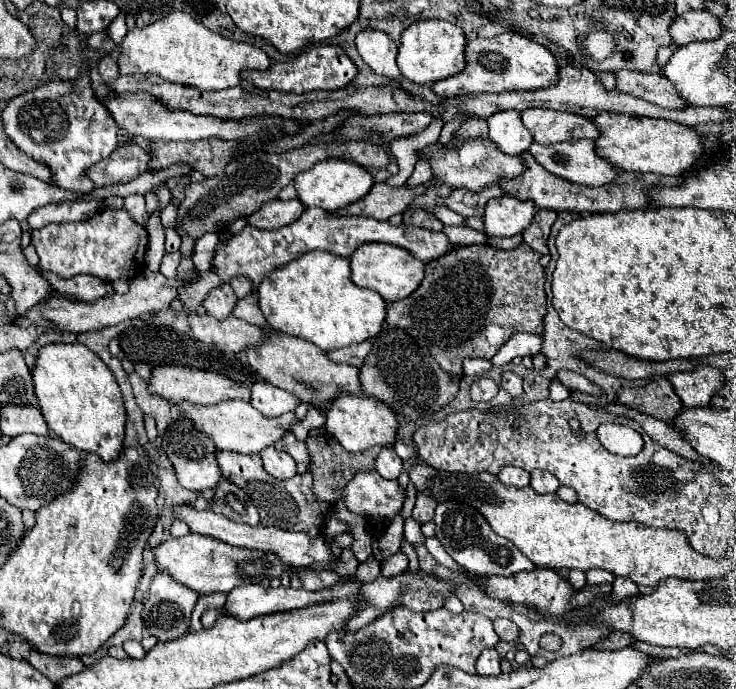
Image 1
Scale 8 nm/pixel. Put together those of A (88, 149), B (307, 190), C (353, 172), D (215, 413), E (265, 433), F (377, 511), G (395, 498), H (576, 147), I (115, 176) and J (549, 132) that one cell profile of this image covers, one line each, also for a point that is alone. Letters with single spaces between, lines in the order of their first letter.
A
B C
D E
F G
H
I
J

